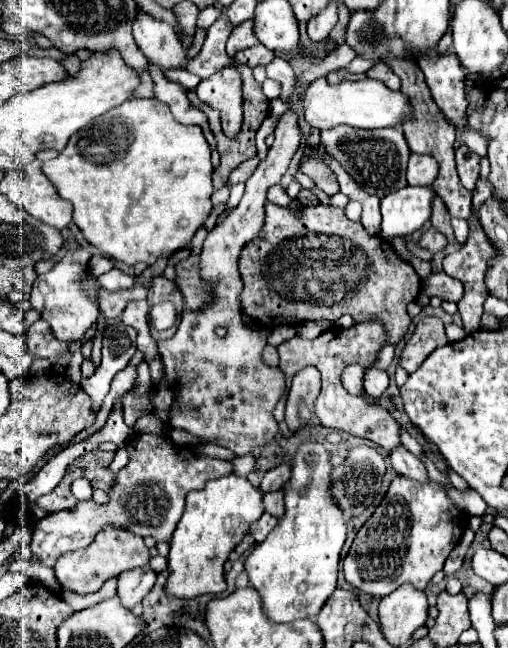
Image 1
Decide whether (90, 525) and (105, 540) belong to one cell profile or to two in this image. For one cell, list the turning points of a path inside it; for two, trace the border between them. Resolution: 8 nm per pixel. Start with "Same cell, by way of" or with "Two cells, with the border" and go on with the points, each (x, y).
Two cells, with the border (52, 568), (64, 553), (87, 547), (94, 541), (96, 535), (101, 530), (109, 526), (127, 529), (144, 538)

